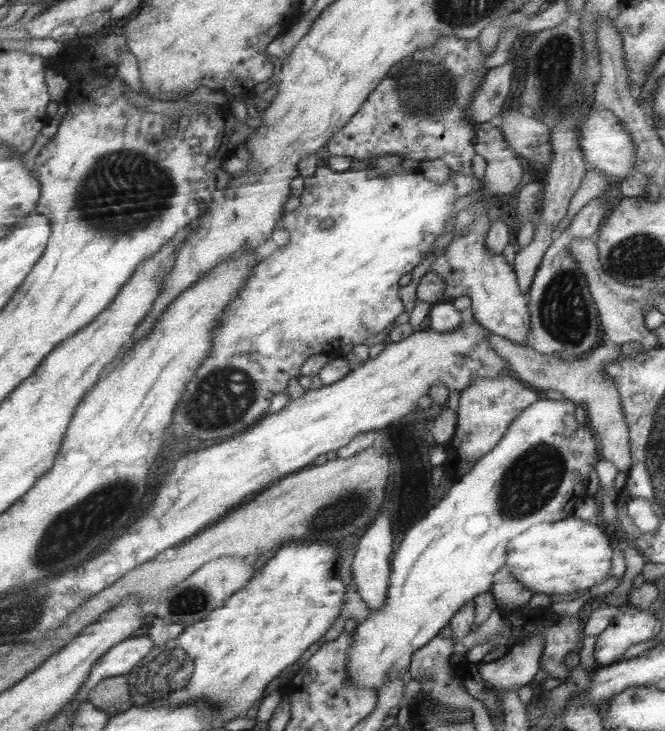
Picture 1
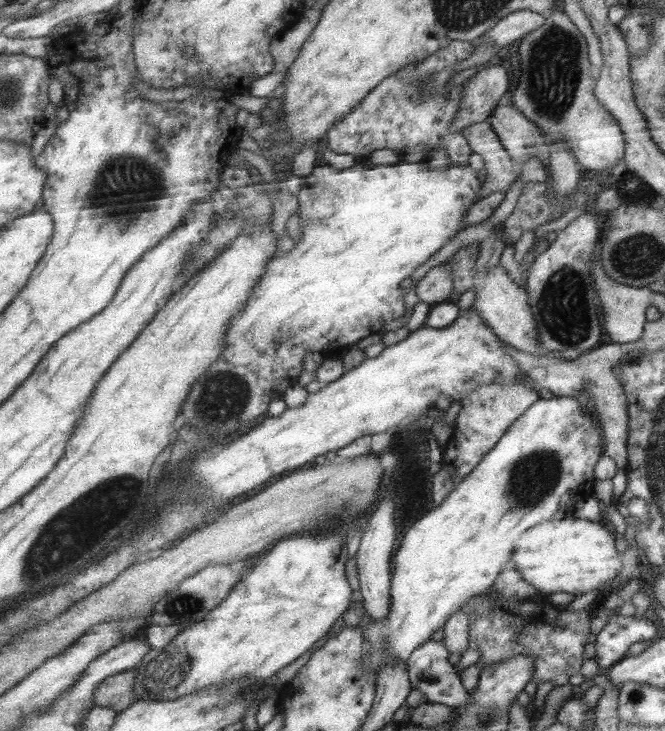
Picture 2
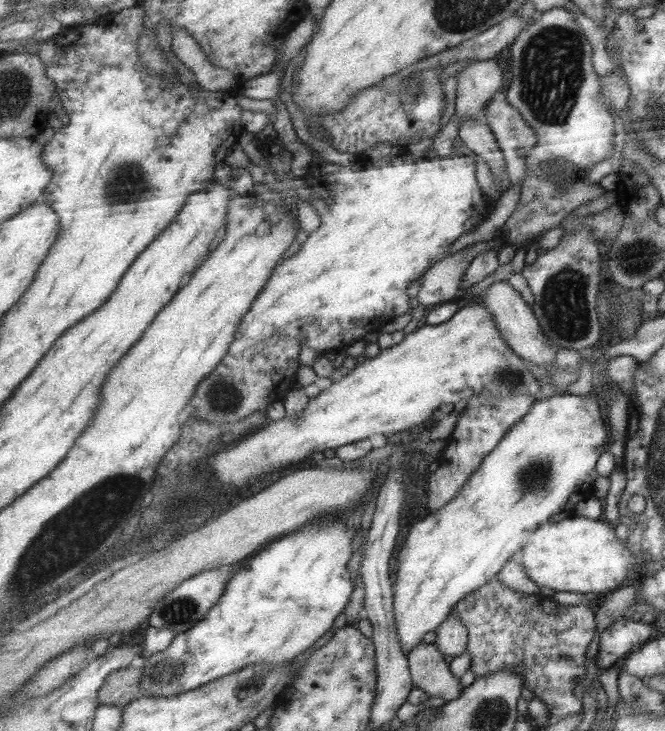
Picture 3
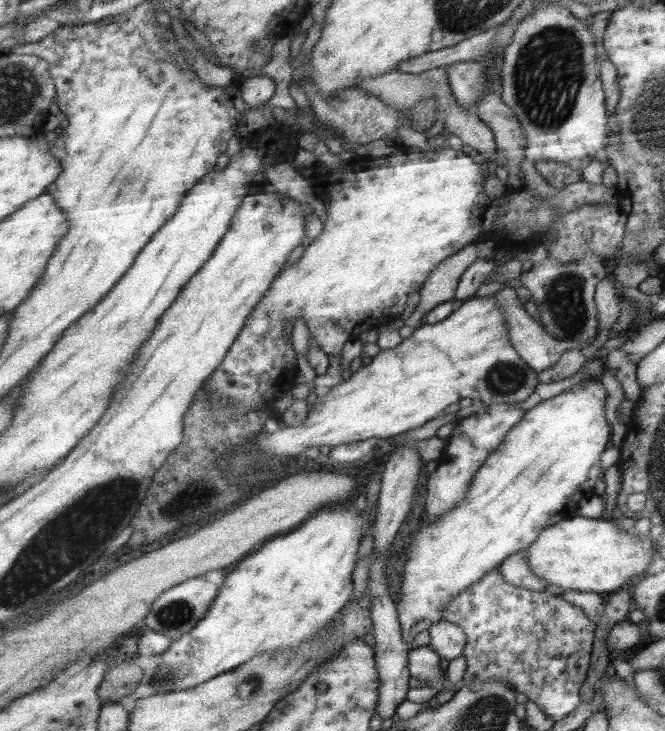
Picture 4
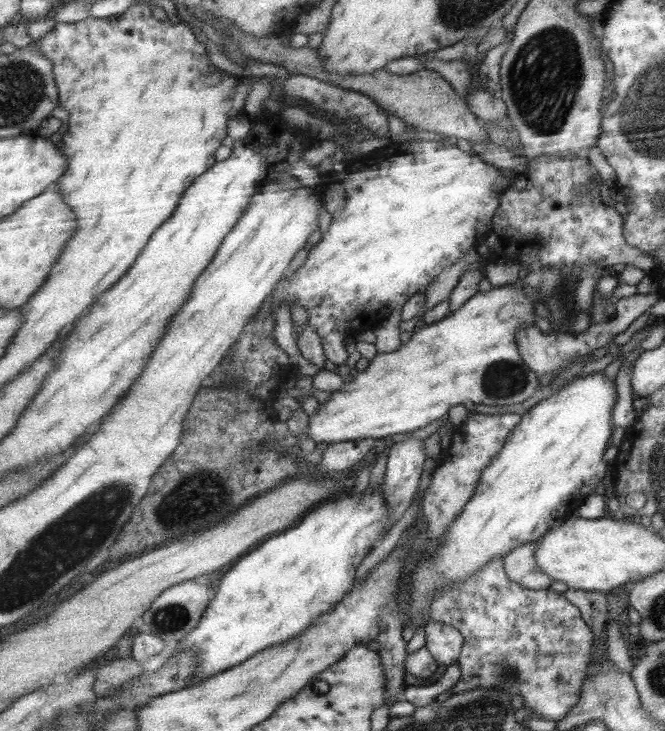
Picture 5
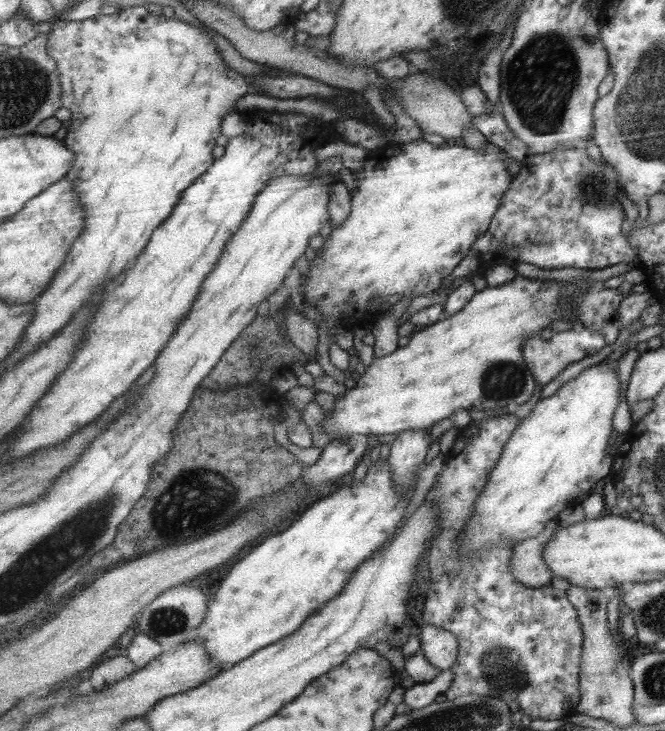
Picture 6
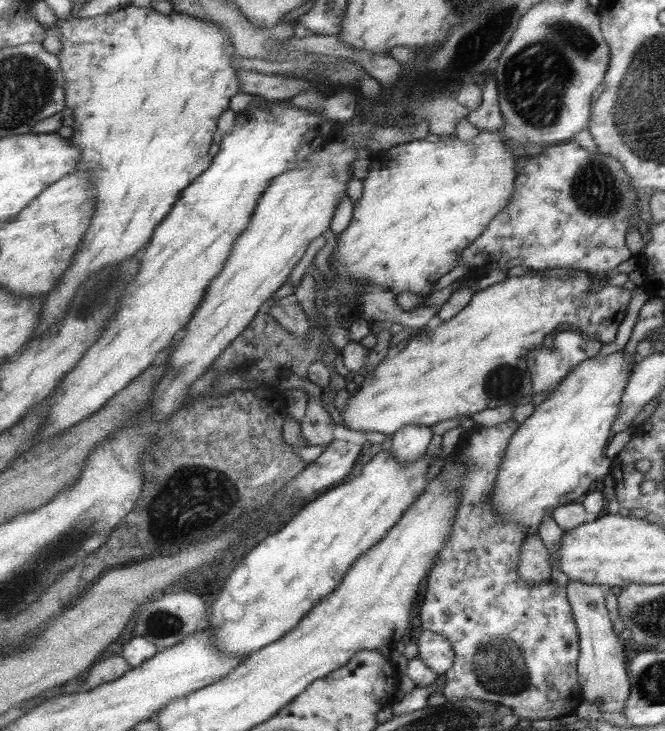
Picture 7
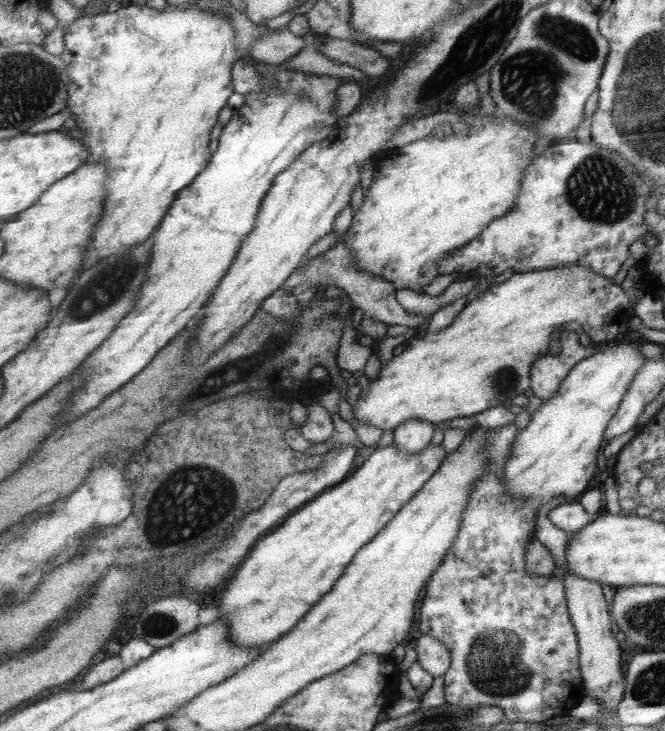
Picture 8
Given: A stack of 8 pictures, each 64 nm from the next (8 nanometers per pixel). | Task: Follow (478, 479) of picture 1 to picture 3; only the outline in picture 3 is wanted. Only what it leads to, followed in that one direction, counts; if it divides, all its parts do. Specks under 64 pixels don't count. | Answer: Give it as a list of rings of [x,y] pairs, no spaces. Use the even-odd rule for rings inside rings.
[[[595,387],[584,396],[555,393],[555,395],[551,397],[539,399],[531,403],[527,414],[513,424],[509,430],[506,430],[503,438],[500,438],[499,442],[491,449],[491,452],[488,452],[482,458],[481,465],[475,469],[471,477],[461,486],[459,493],[455,495],[455,499],[451,500],[443,509],[431,512],[417,522],[415,526],[411,526],[411,530],[408,532],[405,542],[399,550],[396,581],[392,589],[396,635],[400,640],[405,654],[411,650],[411,647],[414,647],[415,644],[420,642],[421,636],[423,636],[425,632],[433,631],[438,624],[441,624],[443,620],[447,619],[451,614],[451,610],[455,608],[455,604],[459,603],[459,600],[463,600],[463,596],[479,588],[479,586],[486,583],[489,579],[493,579],[497,571],[502,567],[502,564],[505,564],[515,553],[520,551],[520,548],[523,547],[523,541],[527,540],[527,537],[540,525],[546,525],[547,523],[576,516],[575,510],[578,503],[593,496],[592,483],[598,477],[597,472],[595,472],[595,466],[597,465],[599,455],[607,448],[607,444],[608,426],[603,418],[602,406]]]

